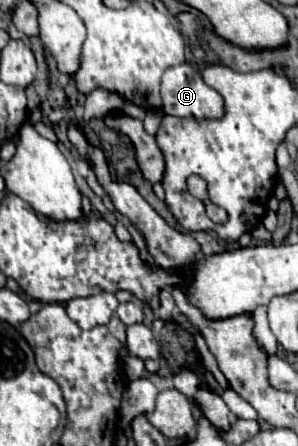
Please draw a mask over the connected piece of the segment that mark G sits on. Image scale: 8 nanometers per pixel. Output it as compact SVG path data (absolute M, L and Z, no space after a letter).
M181 63L181 65L175 65L171 69L167 69L163 73L163 79L161 79L161 108L158 112L147 111L147 117L145 117L145 129L147 133L155 135L159 129L162 118L165 115L172 115L175 117L195 117L195 119L221 119L225 115L225 103L223 103L223 97L213 89L209 87L201 73L195 71L189 63Z

